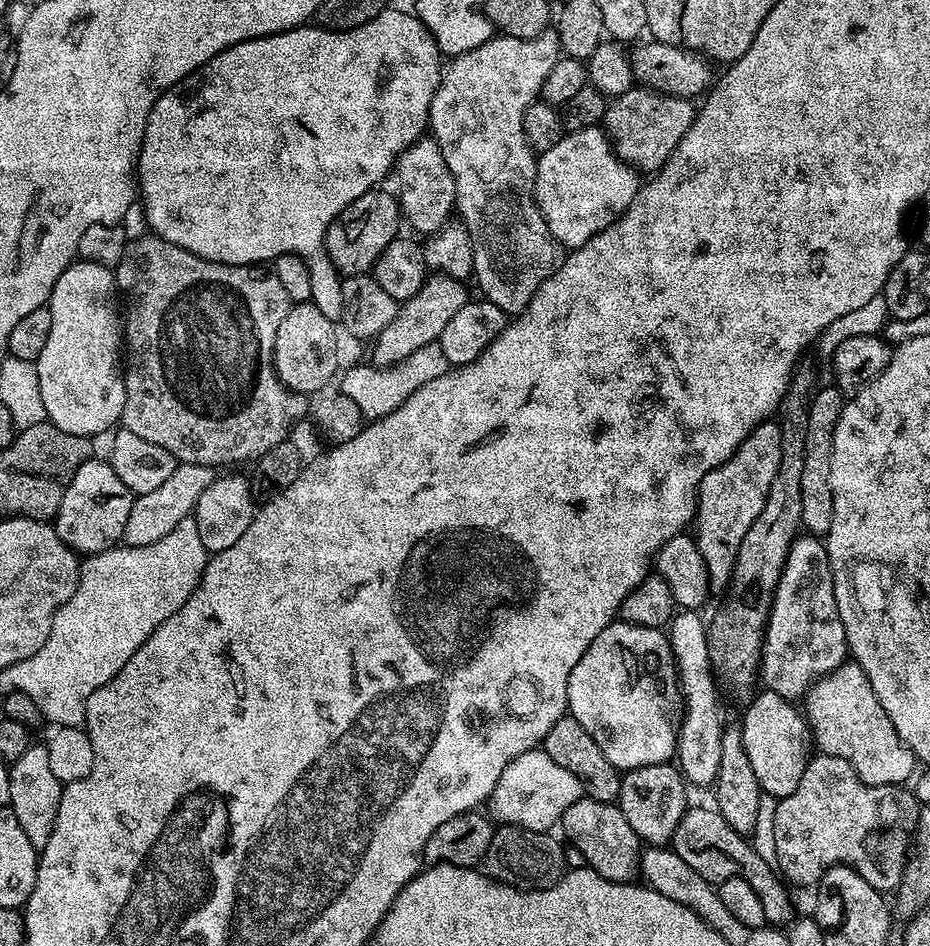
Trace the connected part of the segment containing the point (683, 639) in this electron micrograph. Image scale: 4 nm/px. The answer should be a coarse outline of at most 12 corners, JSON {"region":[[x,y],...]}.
{"region":[[696,610],[666,628],[682,719],[676,756],[687,783],[715,781],[717,681]]}

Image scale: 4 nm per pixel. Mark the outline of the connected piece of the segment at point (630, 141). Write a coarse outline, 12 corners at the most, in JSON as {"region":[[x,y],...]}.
{"region":[[633,86],[607,105],[612,151],[655,174],[682,142],[691,100]]}

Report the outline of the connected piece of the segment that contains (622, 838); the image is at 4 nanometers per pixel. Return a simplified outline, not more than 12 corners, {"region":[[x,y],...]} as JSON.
{"region":[[581,798],[562,821],[588,867],[637,879],[642,841],[615,803]]}

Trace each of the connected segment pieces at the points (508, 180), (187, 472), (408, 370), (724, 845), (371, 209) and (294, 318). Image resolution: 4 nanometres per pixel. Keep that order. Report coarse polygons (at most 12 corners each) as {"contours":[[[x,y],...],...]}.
{"contours":[[[546,30],[451,57],[430,136],[483,299],[506,314],[566,252],[536,205],[524,115]],[[177,463],[133,499],[123,543],[150,546],[193,515],[214,472]],[[437,342],[390,368],[345,367],[363,419],[388,416],[450,365]],[[715,807],[682,814],[670,847],[711,884],[741,876],[769,925],[791,925],[789,889]],[[354,198],[324,249],[341,277],[371,273],[401,235],[399,199]],[[293,304],[272,365],[292,392],[320,394],[341,371],[337,325]]]}

